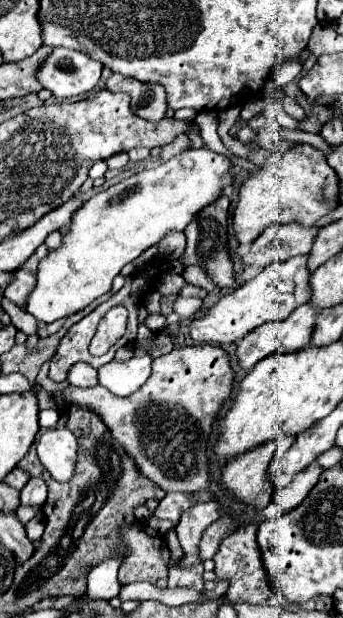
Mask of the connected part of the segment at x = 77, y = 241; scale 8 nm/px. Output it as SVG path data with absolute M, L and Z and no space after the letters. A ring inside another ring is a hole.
M209 147L201 149L187 149L175 157L171 157L167 163L139 171L131 175L129 179L123 179L121 183L99 191L93 195L75 215L69 225L69 233L63 235L63 245L57 251L49 251L49 255L39 263L37 271L37 285L27 301L27 313L31 313L41 323L51 323L61 317L73 315L93 303L97 297L105 295L111 289L113 279L119 275L119 271L137 259L141 253L145 253L149 247L159 245L159 241L169 235L171 231L183 231L191 219L211 203L215 203L221 197L221 191L231 187L235 177L231 173L233 161L227 155L215 153Z

